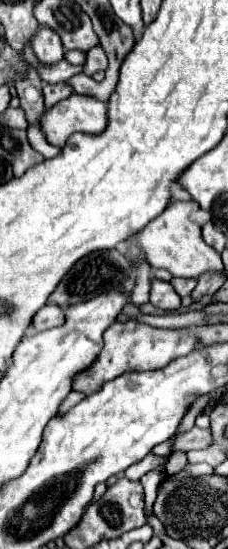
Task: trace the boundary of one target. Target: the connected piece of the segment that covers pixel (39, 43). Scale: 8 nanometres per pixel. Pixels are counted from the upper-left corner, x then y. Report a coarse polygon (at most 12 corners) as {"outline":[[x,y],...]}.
{"outline":[[39,25],[29,45],[41,63],[65,55],[59,35]]}

